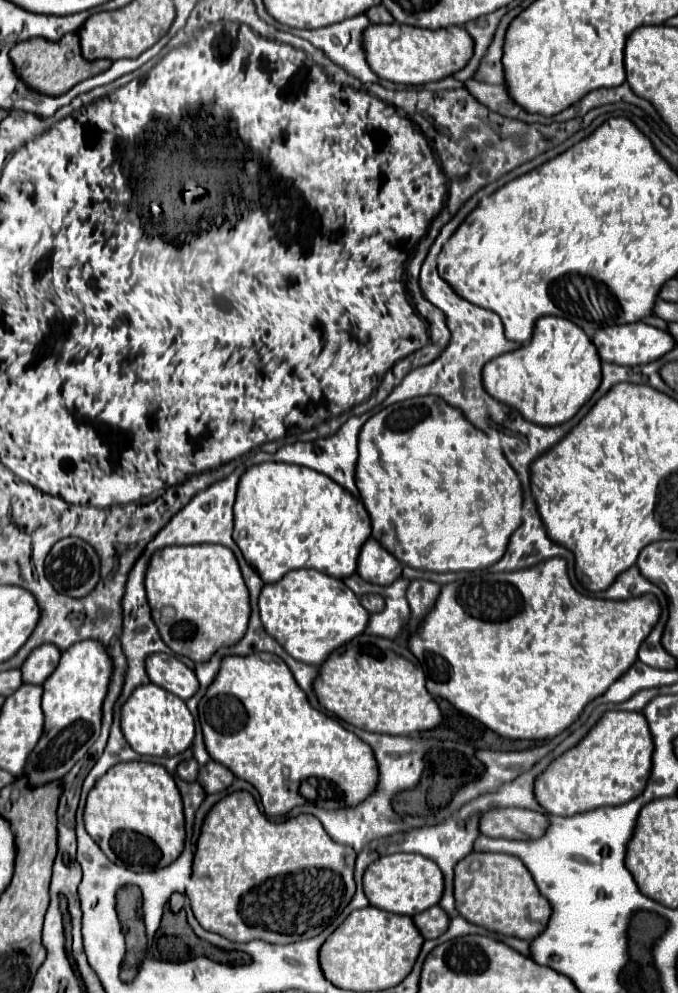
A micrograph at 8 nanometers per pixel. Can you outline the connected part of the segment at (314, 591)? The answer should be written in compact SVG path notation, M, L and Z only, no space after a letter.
M315 569L287 573L281 581L265 585L259 597L263 627L281 647L297 661L321 667L337 649L361 635L369 625L369 613L361 607L359 597L335 577Z

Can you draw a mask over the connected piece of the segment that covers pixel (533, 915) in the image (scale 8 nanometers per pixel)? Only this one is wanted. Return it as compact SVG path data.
M473 853L455 867L455 905L467 921L489 931L533 941L551 919L551 903L539 893L519 857L505 853Z

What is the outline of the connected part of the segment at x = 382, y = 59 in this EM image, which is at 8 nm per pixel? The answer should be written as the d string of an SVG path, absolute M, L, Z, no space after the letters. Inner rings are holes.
M369 25L363 35L363 47L369 65L381 79L403 83L403 85L425 85L441 81L461 71L473 57L473 37L463 27L447 29L421 29L411 25Z

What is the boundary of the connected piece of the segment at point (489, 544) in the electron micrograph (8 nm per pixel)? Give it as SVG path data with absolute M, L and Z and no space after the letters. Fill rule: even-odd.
M437 395L413 397L383 407L363 425L355 483L371 515L371 537L397 561L413 569L435 573L487 569L505 555L509 535L523 523L523 487L501 447L473 427L461 409L451 407Z

